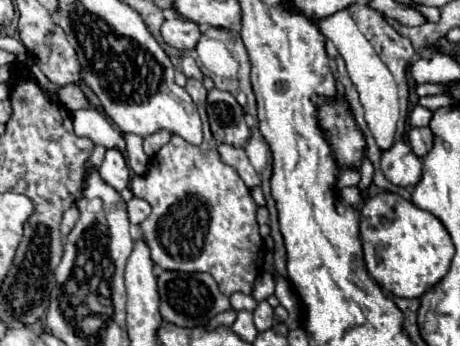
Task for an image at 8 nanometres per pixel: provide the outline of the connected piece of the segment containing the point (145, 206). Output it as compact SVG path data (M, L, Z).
M132 197L128 201L128 217L130 217L130 223L136 223L136 225L142 223L150 215L150 211L152 211L150 203L144 201L144 199L140 199L140 197Z

